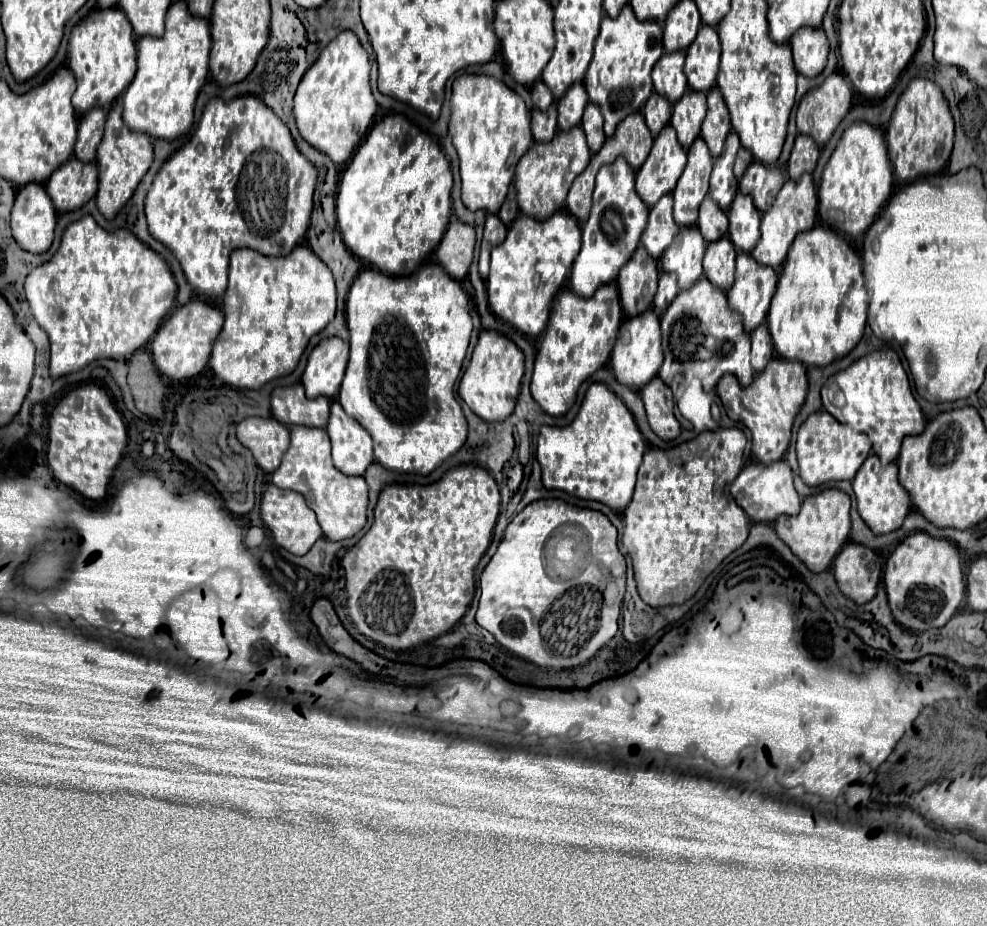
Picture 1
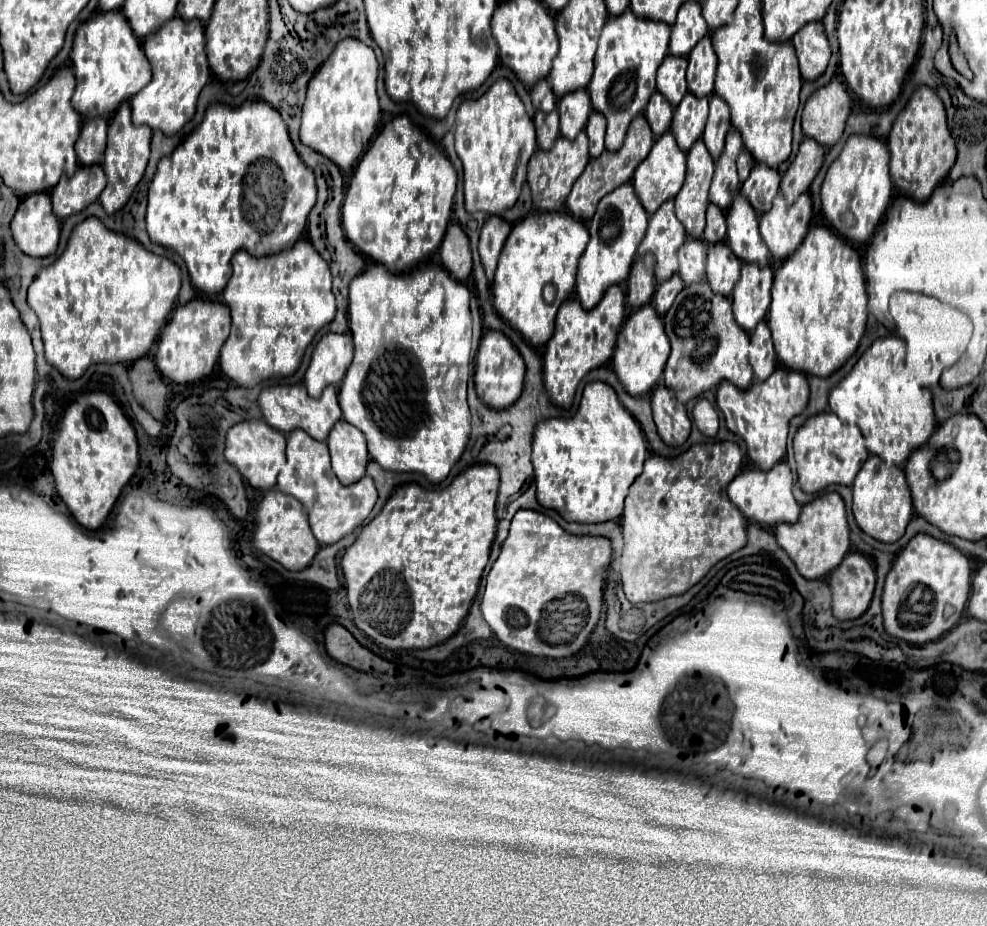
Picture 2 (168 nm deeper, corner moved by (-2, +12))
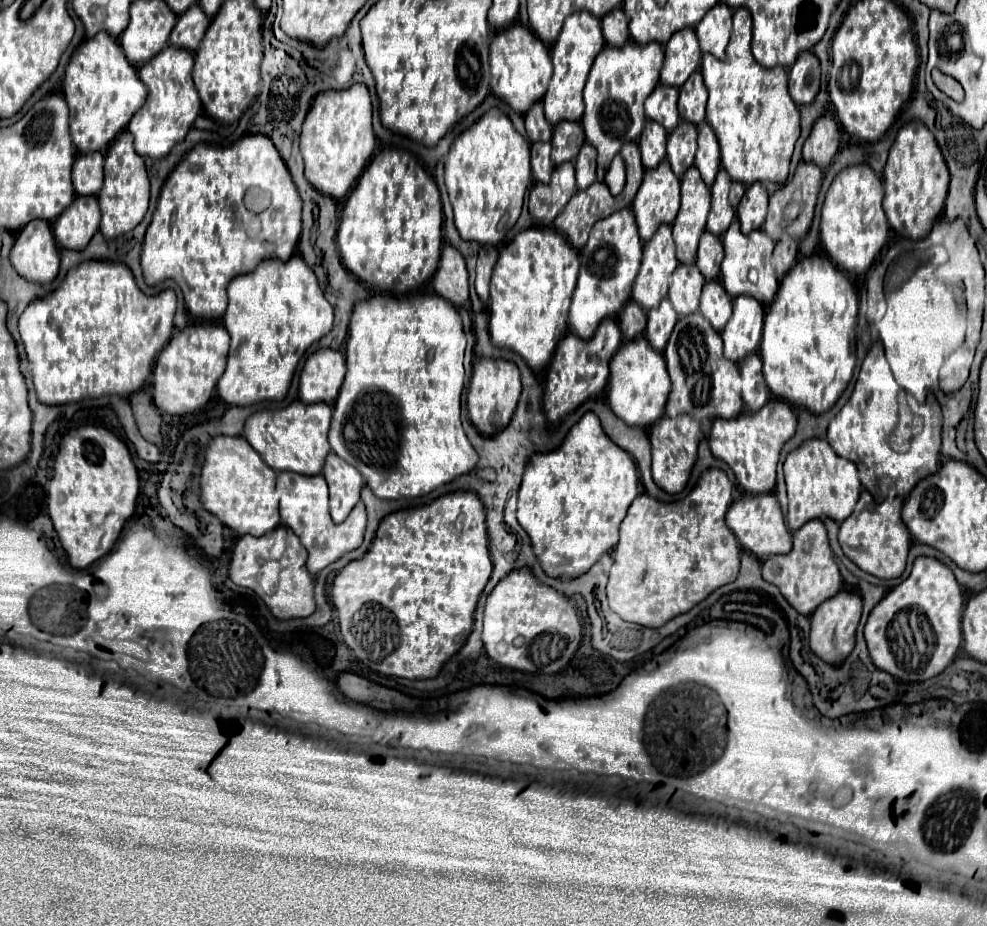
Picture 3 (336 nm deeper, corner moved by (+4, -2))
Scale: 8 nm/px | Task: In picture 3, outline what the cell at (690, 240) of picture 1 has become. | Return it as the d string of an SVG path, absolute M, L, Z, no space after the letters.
M681 263L677 267L677 271L673 273L671 287L669 287L669 299L673 303L673 309L679 315L689 315L697 311L703 283L705 283L705 277L701 275L697 265Z

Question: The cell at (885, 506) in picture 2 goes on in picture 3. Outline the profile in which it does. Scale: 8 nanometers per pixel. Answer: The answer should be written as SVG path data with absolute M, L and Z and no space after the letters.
M863 491L861 499L857 501L857 507L853 509L853 515L849 515L849 519L845 519L839 529L839 543L843 553L857 567L879 579L899 577L901 571L905 569L911 535L907 527L901 523L901 507L903 507L903 497L875 503L873 495L869 495L869 491Z

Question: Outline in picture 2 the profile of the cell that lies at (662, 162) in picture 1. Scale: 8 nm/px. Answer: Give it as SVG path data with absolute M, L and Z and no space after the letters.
M671 131L665 133L665 137L659 137L655 141L655 145L651 147L651 153L647 155L647 159L643 161L643 165L639 165L639 169L635 171L635 177L633 177L633 187L645 207L645 211L649 215L653 215L661 203L673 199L681 185L685 181L685 153L679 149L675 137L671 135Z

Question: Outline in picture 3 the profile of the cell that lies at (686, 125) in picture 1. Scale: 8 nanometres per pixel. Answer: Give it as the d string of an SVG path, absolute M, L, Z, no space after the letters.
M683 123L667 135L667 161L671 163L671 169L677 177L685 173L693 165L693 157L697 151L697 127L693 123Z

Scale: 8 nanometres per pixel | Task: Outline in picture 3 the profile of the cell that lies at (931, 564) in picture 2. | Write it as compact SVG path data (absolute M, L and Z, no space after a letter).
M917 557L909 577L893 587L871 611L865 623L865 641L875 667L891 673L901 683L917 683L941 673L957 655L961 647L961 615L963 615L963 591L949 567L933 557Z

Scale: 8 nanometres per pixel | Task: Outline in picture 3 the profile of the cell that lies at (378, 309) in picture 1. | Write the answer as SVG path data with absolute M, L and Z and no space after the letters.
M373 295L351 311L351 323L349 323L349 335L345 345L345 357L347 357L347 375L341 385L339 397L335 401L337 409L333 407L333 419L329 427L329 445L335 455L345 459L349 465L353 465L365 479L365 483L371 487L371 491L381 499L399 499L399 497L421 497L431 493L433 489L453 481L455 477L469 473L475 469L479 455L469 443L463 425L461 425L461 391L463 391L463 349L465 349L465 333L463 323L457 313L457 309L445 301L439 299L439 295L405 295L405 297L393 297L393 295Z

